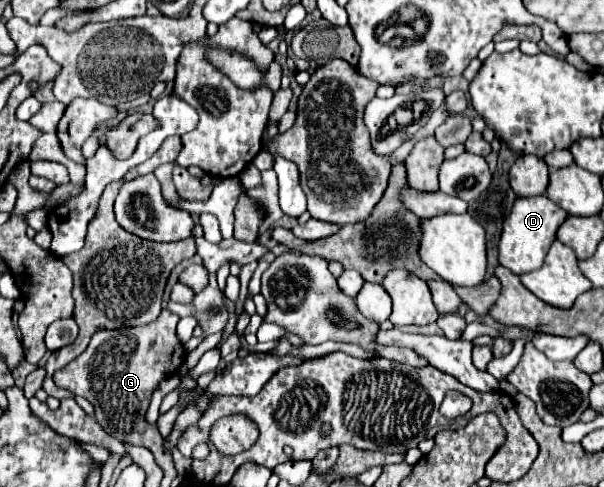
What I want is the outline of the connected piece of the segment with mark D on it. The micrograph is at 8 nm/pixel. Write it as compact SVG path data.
M547 196L517 198L517 204L513 204L509 220L505 220L503 224L499 240L499 264L517 276L541 268L551 244L557 240L559 226L565 222L567 216L569 214L563 208L557 208L557 204L553 204Z

